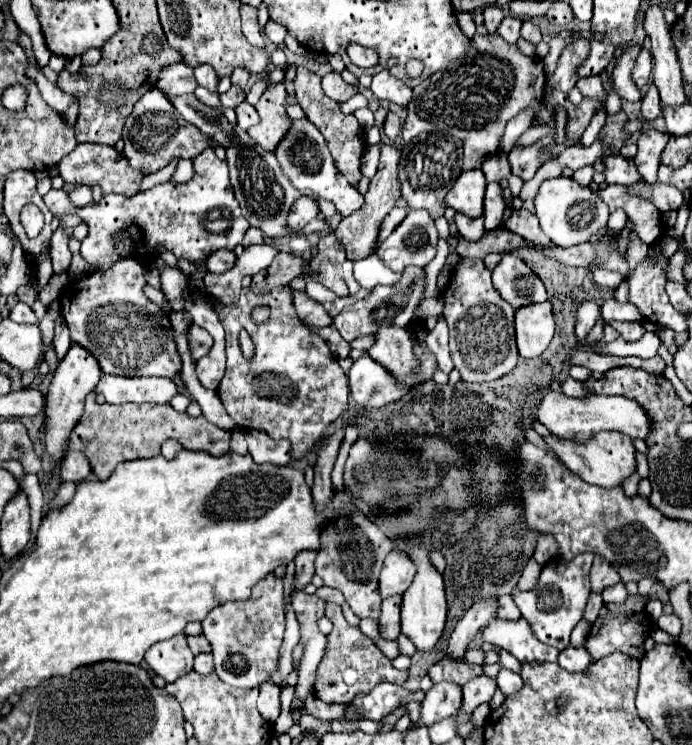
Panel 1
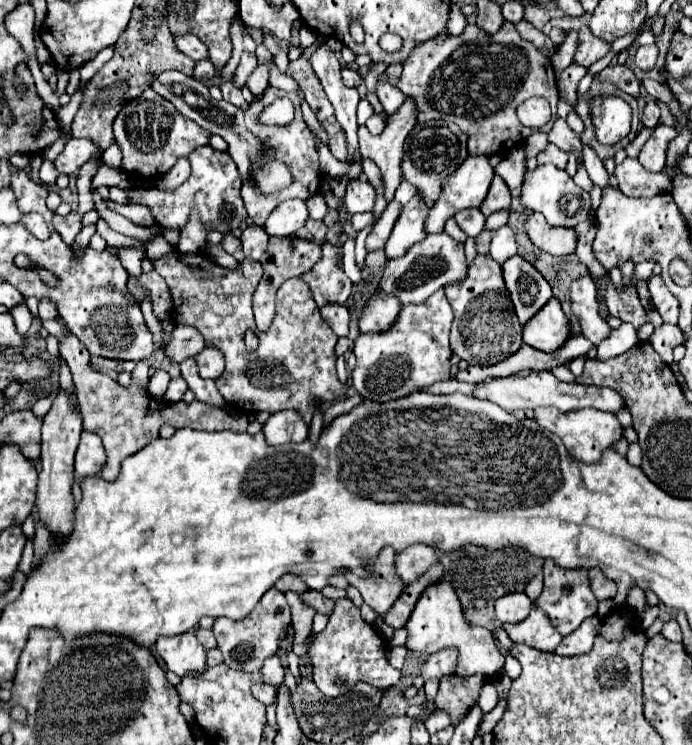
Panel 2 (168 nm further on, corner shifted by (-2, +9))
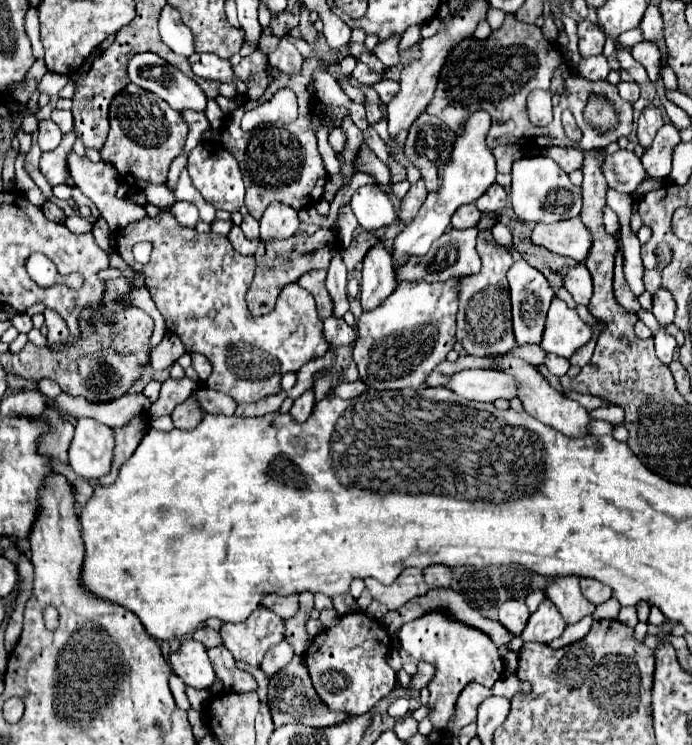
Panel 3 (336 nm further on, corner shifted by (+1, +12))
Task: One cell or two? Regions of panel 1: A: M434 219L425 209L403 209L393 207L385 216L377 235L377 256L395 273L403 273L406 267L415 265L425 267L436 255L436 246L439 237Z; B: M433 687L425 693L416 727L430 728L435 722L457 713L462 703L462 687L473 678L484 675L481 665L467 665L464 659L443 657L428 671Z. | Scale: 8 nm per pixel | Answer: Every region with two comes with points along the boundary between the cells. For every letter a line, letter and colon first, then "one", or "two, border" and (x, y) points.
A: two, border (407, 209), (403, 219), (379, 244)
B: two, border (434, 684), (448, 681), (456, 683), (461, 687)

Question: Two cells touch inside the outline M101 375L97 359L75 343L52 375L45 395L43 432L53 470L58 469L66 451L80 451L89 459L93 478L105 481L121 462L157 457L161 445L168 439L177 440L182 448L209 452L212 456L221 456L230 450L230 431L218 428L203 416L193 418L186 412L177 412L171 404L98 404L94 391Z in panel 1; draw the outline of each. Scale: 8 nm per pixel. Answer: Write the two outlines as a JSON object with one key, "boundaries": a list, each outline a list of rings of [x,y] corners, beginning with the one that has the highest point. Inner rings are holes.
{"boundaries":[[[[72,343],[71,349],[59,362],[52,375],[51,383],[45,395],[43,432],[45,433],[45,448],[55,471],[60,462],[63,461],[71,433],[84,413],[86,396],[95,391],[101,375],[102,371],[97,359],[88,350],[75,343]]],[[[94,391],[86,396],[84,413],[71,433],[66,451],[84,452],[92,476],[98,480],[108,480],[121,462],[157,457],[161,445],[168,439],[177,440],[182,448],[209,452],[212,456],[221,456],[230,450],[231,432],[218,428],[203,416],[193,418],[186,412],[177,412],[168,403],[98,404],[95,397]]]]}

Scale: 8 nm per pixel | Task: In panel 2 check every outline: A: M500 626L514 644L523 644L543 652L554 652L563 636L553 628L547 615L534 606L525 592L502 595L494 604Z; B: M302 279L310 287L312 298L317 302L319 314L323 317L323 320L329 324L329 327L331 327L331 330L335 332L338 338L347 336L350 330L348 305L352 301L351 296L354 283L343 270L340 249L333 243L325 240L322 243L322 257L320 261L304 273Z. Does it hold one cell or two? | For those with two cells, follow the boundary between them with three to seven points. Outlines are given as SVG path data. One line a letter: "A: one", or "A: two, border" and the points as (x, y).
A: two, border (534, 606), (518, 622), (504, 622), (500, 625)
B: two, border (347, 305), (339, 302), (325, 302), (319, 306)

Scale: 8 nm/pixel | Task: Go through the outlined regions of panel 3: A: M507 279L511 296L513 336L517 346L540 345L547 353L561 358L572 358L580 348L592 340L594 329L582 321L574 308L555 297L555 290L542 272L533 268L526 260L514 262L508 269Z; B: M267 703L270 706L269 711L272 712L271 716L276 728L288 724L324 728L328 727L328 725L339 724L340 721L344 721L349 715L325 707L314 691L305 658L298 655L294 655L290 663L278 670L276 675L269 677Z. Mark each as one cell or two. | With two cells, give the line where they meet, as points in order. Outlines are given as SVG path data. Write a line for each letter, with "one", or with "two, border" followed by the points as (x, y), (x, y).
A: two, border (554, 296), (547, 309), (540, 344)
B: one

